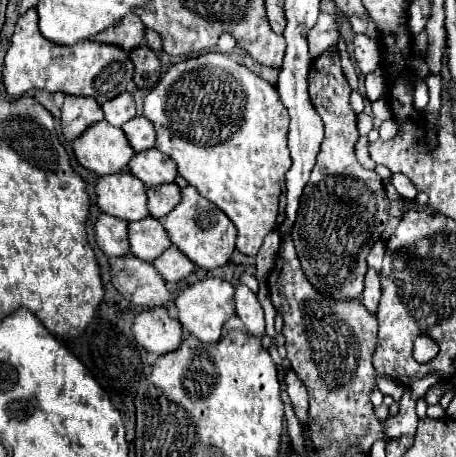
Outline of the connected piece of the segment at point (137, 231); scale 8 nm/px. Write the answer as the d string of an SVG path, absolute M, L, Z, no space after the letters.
M147 216L139 222L129 224L129 244L131 244L131 254L153 262L159 252L167 250L171 246L171 240L167 236L167 230L163 228L161 220Z

